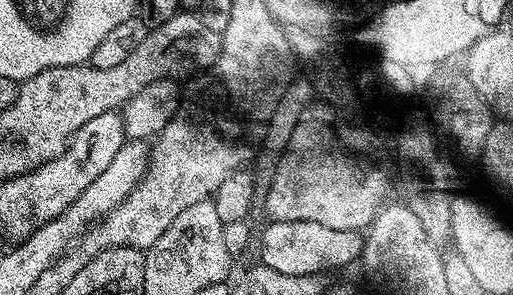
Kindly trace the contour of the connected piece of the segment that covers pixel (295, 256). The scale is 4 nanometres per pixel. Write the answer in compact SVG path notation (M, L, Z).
M270 222L262 232L260 264L281 274L312 275L334 272L357 261L362 254L364 236L358 230L331 230L317 222Z

